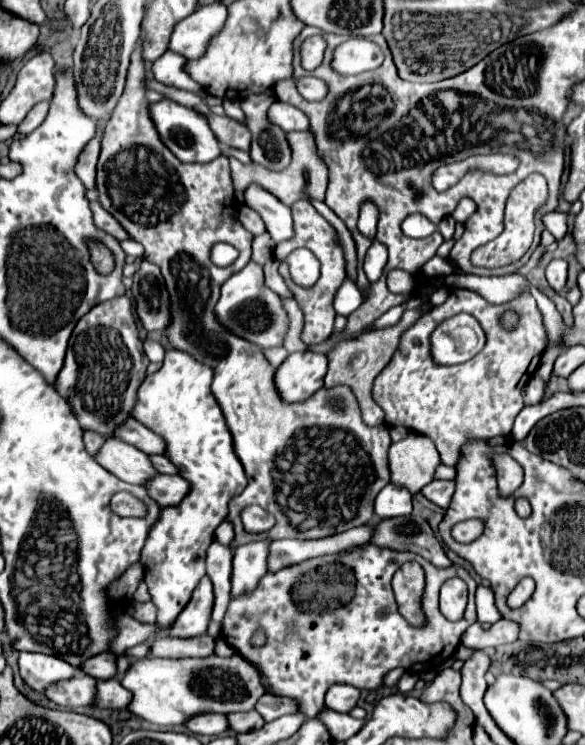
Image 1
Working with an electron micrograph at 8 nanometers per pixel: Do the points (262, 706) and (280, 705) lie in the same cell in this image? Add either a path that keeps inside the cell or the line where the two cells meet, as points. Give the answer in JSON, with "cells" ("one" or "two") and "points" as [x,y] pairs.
{"cells":"one","points":[[270,710]]}

